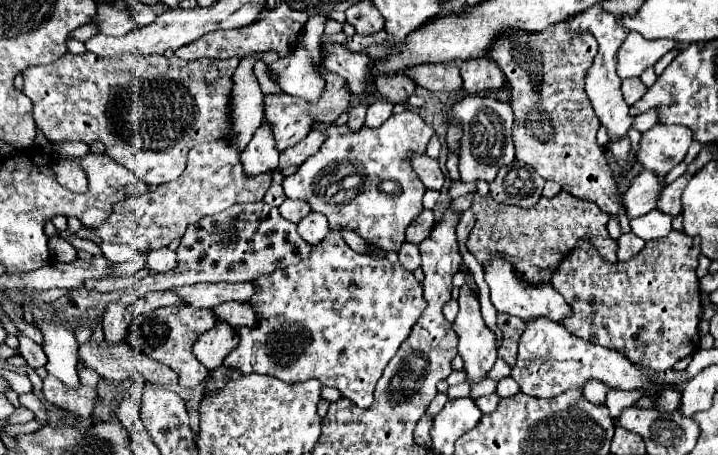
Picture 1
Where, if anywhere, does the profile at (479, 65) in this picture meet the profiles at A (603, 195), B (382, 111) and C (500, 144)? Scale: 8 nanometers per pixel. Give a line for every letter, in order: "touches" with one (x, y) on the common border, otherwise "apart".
A: touches (498, 66)
B: apart
C: touches (476, 93)

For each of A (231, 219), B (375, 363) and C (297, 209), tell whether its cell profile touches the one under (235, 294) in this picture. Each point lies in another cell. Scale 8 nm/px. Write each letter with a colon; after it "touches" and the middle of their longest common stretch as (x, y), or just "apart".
A: touches (214, 282)
B: touches (255, 292)
C: apart

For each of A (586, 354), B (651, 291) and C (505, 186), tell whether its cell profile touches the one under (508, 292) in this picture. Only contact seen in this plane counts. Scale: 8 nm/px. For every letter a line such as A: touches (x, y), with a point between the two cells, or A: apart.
A: touches (545, 317)
B: touches (562, 298)
C: apart

